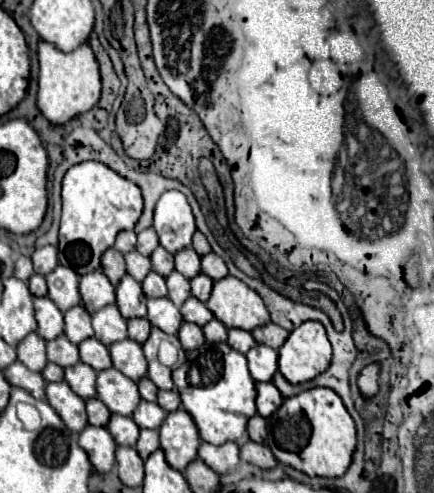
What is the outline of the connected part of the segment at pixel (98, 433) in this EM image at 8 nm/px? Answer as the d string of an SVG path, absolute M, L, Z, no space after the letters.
M86 425L78 437L78 445L86 451L92 467L98 473L108 473L116 461L116 443L106 427Z

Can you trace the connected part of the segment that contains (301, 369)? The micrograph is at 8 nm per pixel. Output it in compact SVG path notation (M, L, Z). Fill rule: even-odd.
M304 321L278 349L278 369L290 383L304 383L320 375L332 359L332 345L320 321Z

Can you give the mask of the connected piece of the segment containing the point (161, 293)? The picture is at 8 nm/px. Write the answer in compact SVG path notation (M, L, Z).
M150 271L146 275L146 279L142 281L142 289L144 289L146 297L166 297L168 295L166 279L162 275L158 275L156 271Z

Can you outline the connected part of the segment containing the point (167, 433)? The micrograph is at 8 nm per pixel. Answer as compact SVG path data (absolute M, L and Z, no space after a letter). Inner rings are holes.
M176 409L166 415L158 431L160 447L166 453L166 461L174 469L184 471L184 467L188 467L188 463L196 457L200 445L196 423L192 423L192 417L184 409Z

